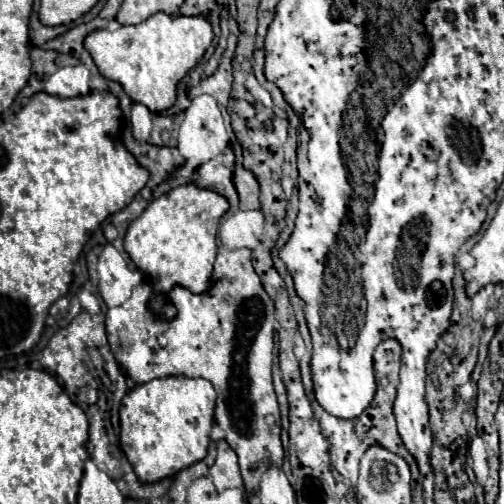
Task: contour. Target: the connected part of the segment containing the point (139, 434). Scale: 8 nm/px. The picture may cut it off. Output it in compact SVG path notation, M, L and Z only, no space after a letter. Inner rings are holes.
M164 377L136 385L120 405L120 447L140 483L158 483L202 461L214 425L216 391L206 379Z

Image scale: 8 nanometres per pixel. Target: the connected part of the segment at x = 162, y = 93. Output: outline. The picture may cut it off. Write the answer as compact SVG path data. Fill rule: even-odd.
M156 13L138 25L124 25L116 31L100 29L90 33L84 47L90 51L102 77L122 85L134 103L146 105L150 111L162 113L176 101L178 81L194 69L214 39L212 25L206 15L168 17Z

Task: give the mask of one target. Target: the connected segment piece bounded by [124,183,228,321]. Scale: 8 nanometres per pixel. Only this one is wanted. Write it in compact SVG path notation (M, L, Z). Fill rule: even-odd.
M188 183L154 199L144 209L144 213L130 223L124 235L124 249L152 285L152 299L148 307L156 317L164 321L170 319L172 303L168 299L168 293L172 291L172 287L186 287L196 295L206 293L214 287L212 265L218 253L216 229L226 211L228 201L225 197Z

